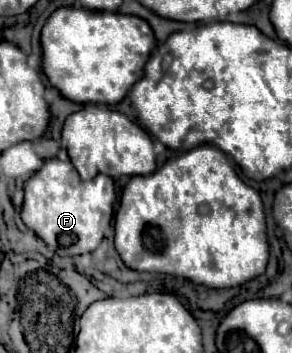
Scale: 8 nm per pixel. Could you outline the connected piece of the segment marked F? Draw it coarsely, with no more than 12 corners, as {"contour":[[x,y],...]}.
{"contour":[[46,159],[22,221],[58,255],[92,253],[112,221],[108,175]]}

